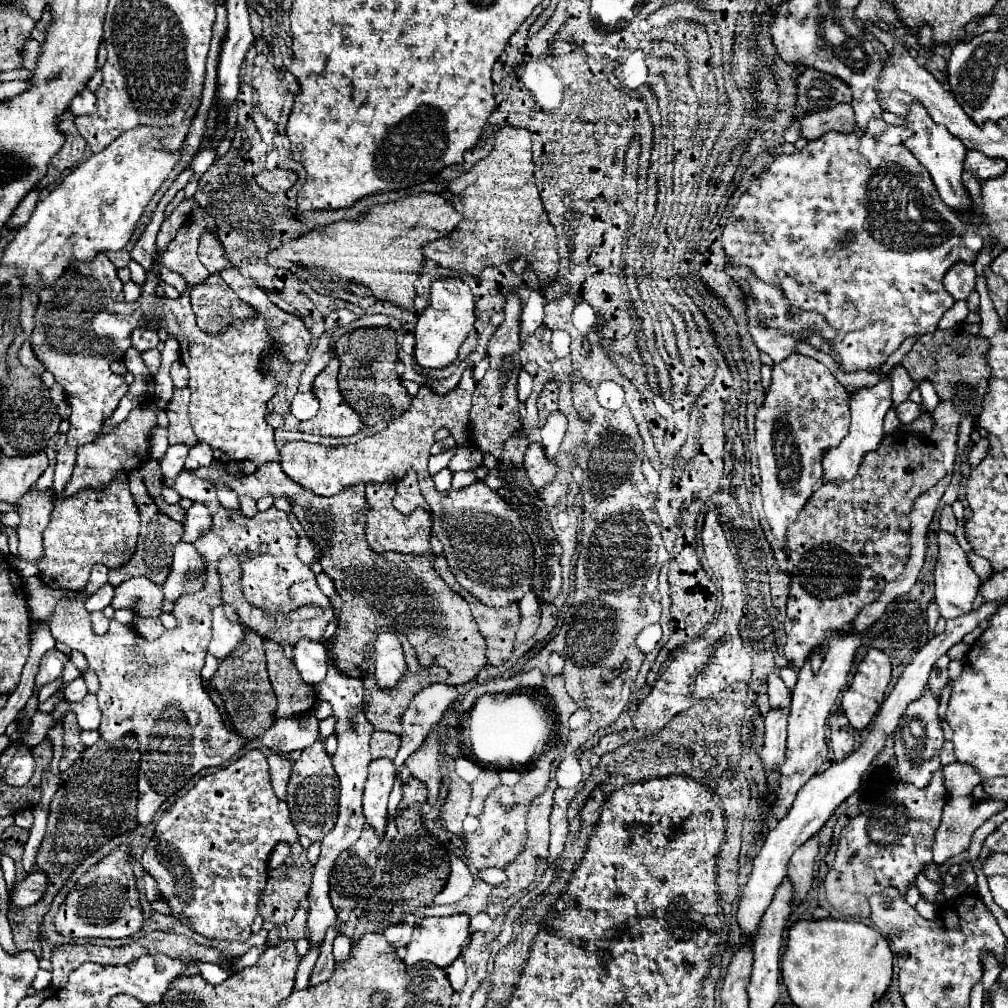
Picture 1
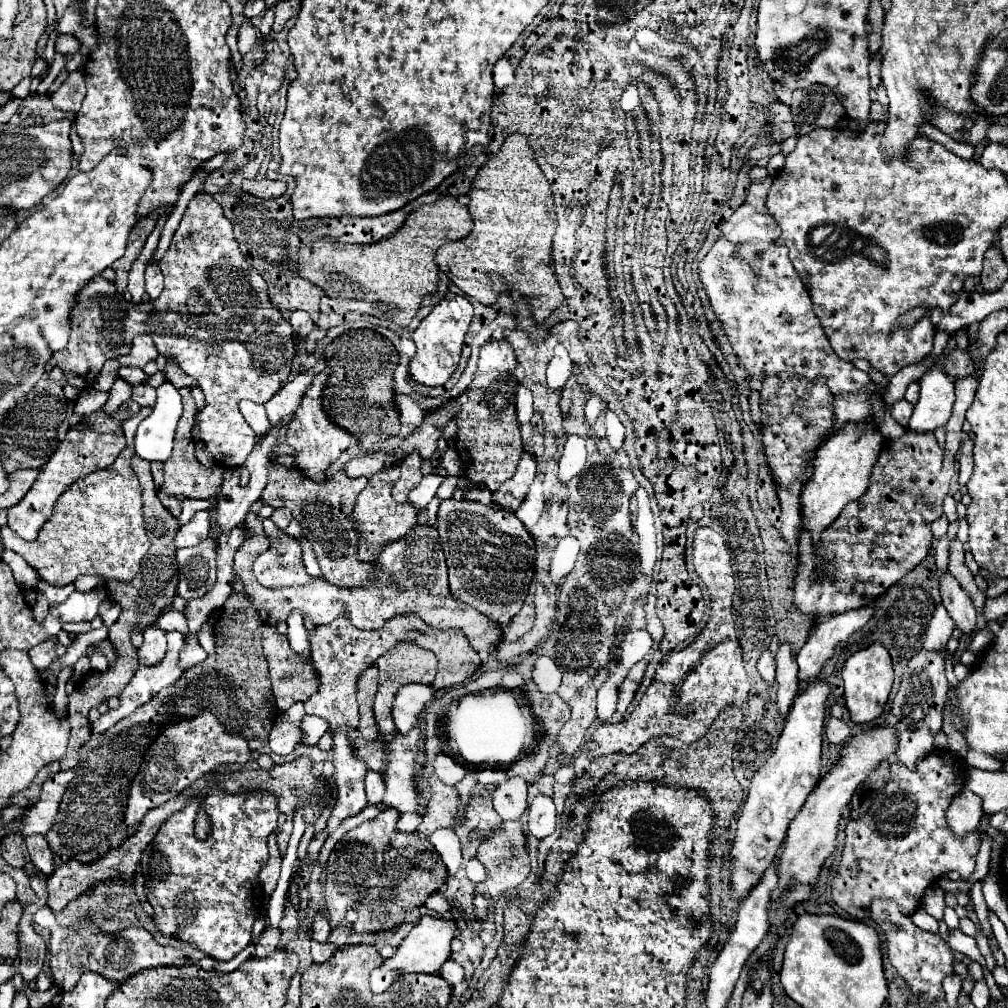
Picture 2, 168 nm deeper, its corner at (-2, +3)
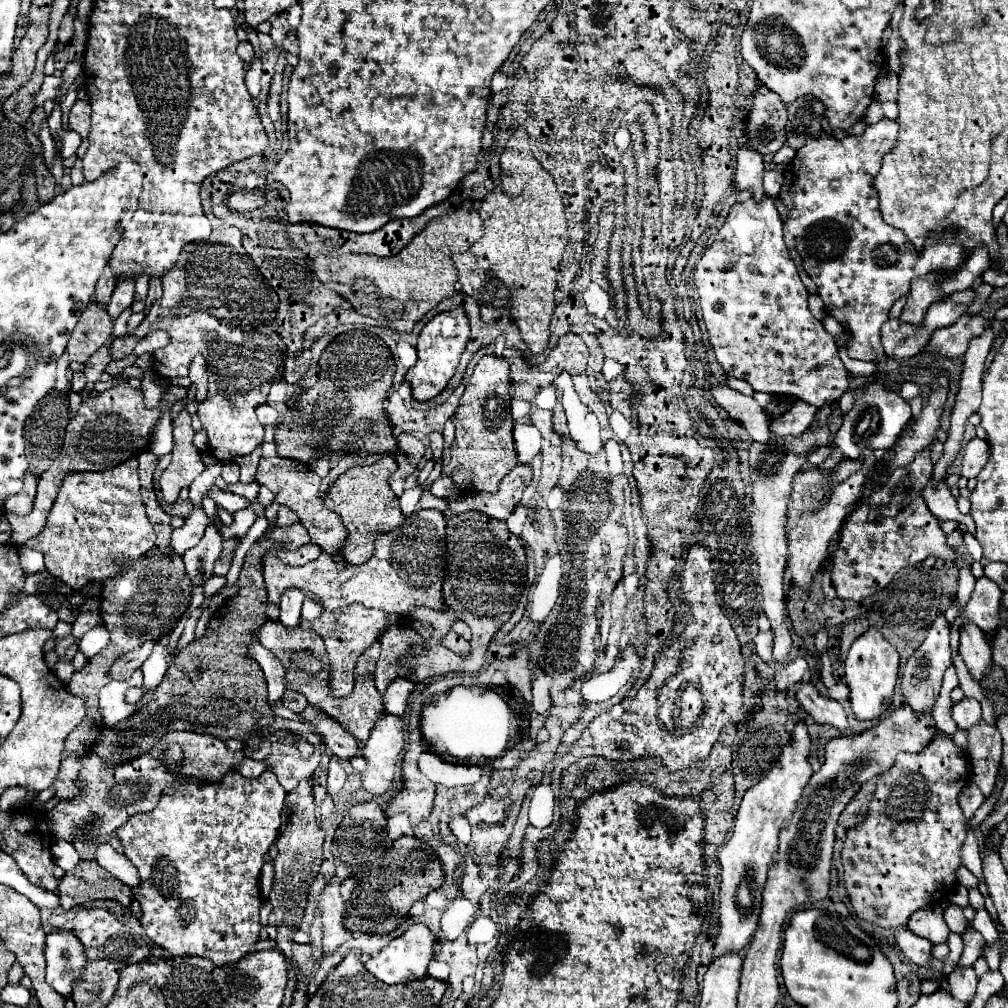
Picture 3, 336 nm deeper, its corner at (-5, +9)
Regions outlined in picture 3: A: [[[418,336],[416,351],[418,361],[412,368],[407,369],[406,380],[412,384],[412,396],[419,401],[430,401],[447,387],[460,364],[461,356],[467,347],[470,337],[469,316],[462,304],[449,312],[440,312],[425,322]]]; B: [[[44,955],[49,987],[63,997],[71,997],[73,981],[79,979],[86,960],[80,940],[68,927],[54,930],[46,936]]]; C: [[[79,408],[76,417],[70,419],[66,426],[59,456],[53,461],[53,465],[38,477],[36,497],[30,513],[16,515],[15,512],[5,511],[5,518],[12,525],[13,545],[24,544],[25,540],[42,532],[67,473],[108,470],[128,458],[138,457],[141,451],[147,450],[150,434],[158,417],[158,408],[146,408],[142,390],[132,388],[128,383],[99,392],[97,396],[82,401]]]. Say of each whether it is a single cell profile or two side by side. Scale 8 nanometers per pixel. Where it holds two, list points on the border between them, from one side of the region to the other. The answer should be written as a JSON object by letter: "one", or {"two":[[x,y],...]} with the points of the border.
{"A":"one","B":"one","C":"one"}

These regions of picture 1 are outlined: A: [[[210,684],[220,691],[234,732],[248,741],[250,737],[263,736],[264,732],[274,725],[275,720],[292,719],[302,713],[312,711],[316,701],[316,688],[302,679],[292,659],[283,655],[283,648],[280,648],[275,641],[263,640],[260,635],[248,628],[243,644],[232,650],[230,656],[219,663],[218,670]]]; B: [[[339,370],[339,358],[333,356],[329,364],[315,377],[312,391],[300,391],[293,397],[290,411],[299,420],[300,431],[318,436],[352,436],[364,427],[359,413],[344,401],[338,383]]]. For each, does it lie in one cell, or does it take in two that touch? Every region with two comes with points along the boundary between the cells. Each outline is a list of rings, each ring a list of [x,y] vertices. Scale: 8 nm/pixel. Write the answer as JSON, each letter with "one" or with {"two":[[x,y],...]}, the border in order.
{"A":{"two":[[264,640],[265,668],[277,702],[275,708],[276,719]]},"B":{"two":[[312,391],[318,401],[318,410],[311,418],[300,422]]}}

